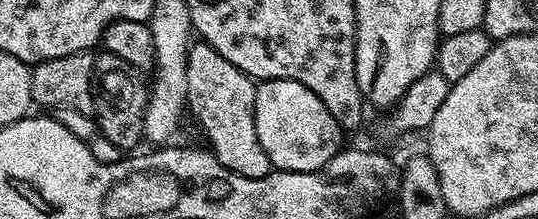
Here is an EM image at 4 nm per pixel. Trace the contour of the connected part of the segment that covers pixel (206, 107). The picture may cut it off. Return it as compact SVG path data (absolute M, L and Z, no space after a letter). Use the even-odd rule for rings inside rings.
M198 41L188 53L188 89L186 90L186 106L189 114L194 114L196 122L202 126L206 134L209 150L232 173L240 173L240 177L264 177L272 169L268 153L264 153L264 145L260 145L260 137L256 133L256 83L245 75L232 61L224 61L216 49Z

